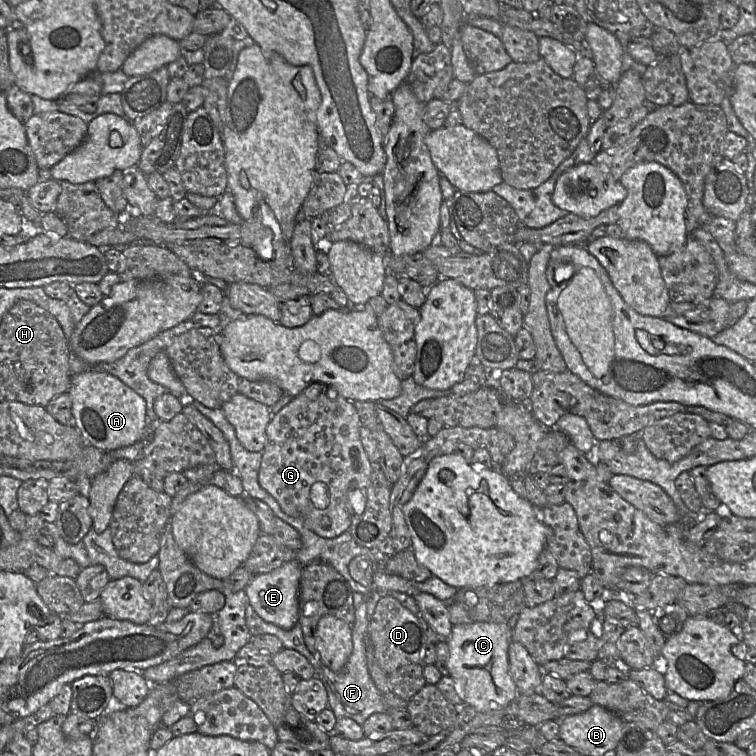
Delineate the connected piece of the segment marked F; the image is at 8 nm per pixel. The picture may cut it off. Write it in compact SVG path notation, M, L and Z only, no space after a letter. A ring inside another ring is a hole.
M372 591L356 609L355 622L352 627L353 652L342 672L334 672L319 659L321 668L316 669L316 678L323 681L328 693L328 708L337 718L348 717L363 725L366 719L374 713L387 713L389 706L383 699L382 693L375 686L367 667L367 645L369 620L379 598L390 591Z

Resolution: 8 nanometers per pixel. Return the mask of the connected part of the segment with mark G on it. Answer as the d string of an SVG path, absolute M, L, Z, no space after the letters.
M320 382L311 384L300 395L294 397L288 405L283 407L274 417L272 417L267 426L267 440L262 452L258 482L264 490L275 498L286 514L297 519L306 528L323 538L335 538L342 533L349 531L353 517L357 514L361 514L365 509L367 489L370 484L373 465L369 461L360 439L360 428L362 426L360 416L354 403L340 396L334 387Z

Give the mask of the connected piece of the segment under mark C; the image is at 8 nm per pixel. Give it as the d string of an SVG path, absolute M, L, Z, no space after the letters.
M473 621L455 625L447 638L449 676L458 686L464 705L478 711L495 710L515 701L519 695L509 671L508 649L513 641L512 628L508 623Z

